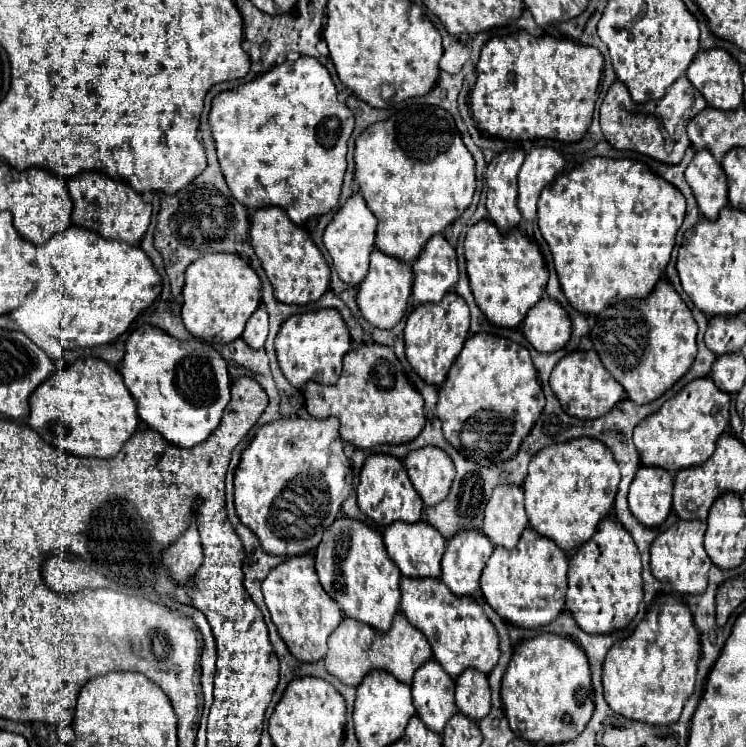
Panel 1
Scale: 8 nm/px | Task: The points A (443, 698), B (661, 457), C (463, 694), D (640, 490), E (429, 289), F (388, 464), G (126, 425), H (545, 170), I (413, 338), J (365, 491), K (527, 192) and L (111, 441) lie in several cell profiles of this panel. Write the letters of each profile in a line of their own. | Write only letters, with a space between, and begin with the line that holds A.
A
B
C
D
E
F J
G L
H K
I

